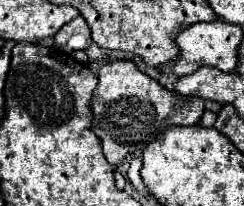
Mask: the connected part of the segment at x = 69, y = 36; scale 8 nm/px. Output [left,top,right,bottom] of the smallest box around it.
[54,16,92,54]

